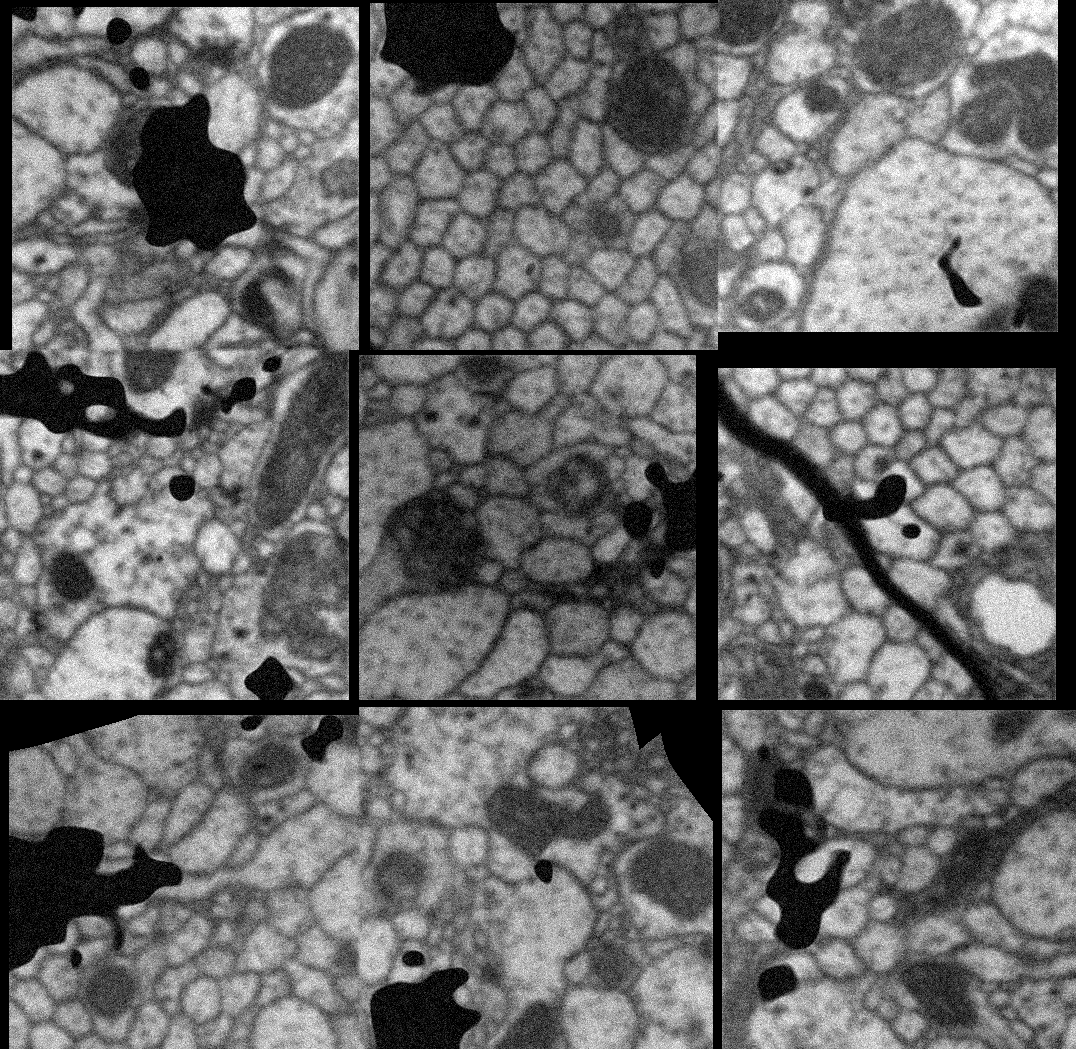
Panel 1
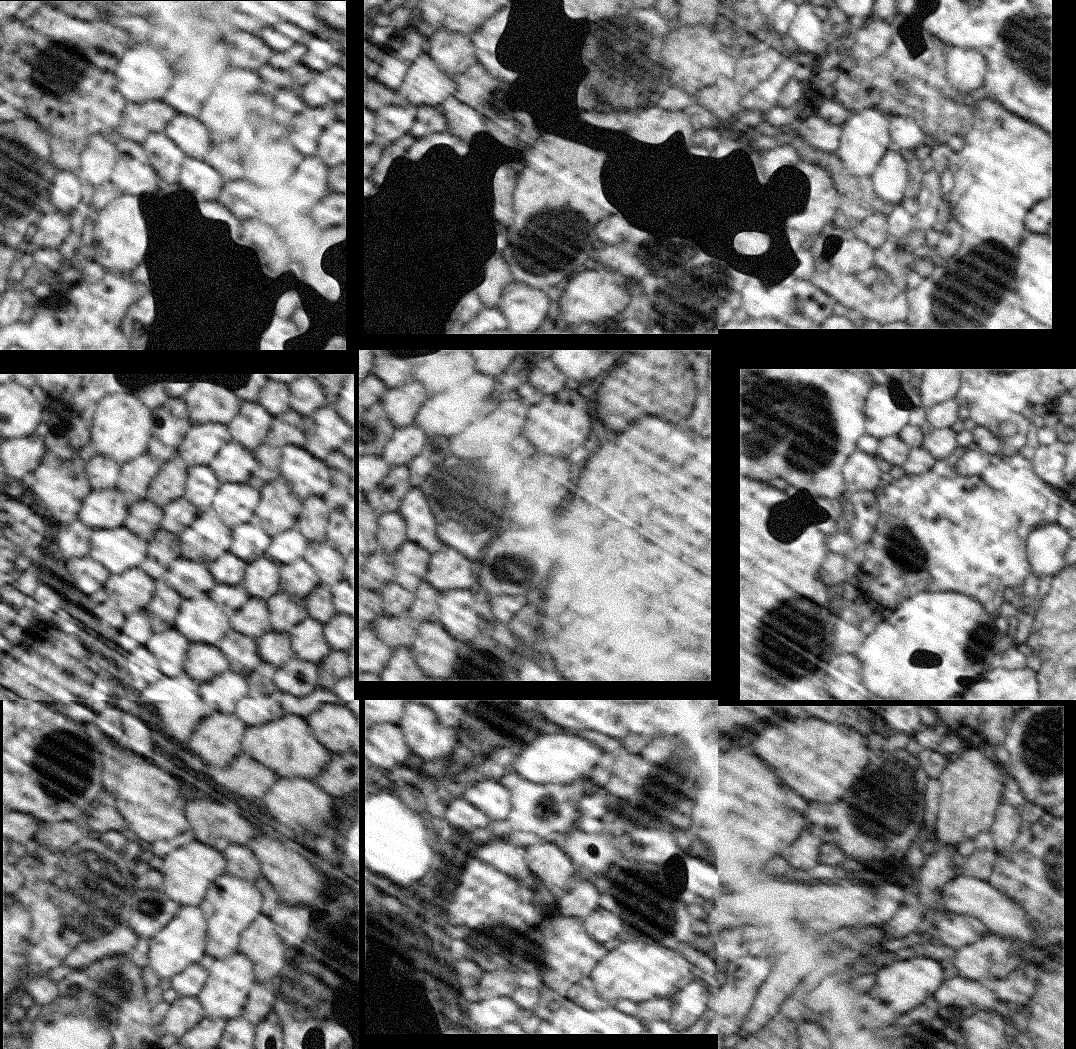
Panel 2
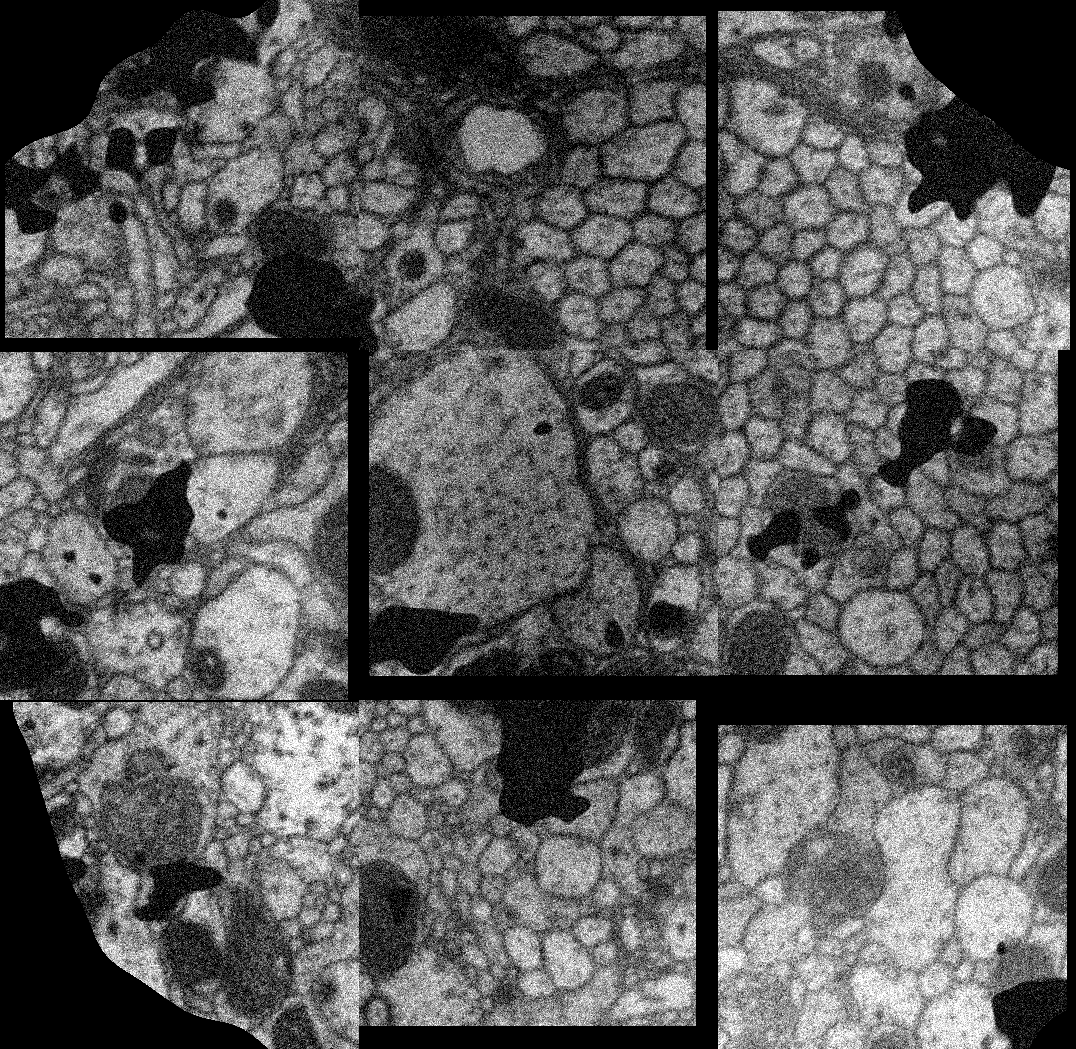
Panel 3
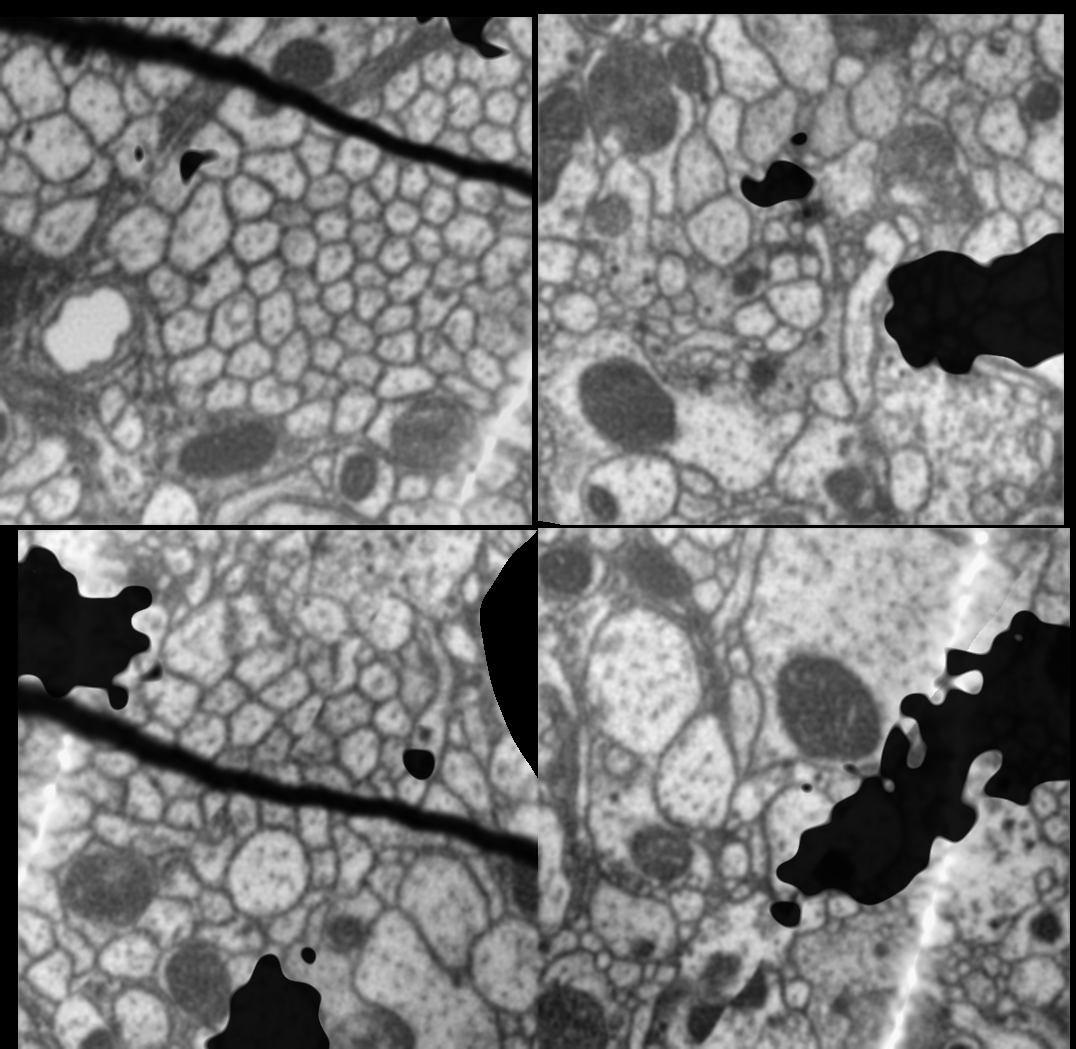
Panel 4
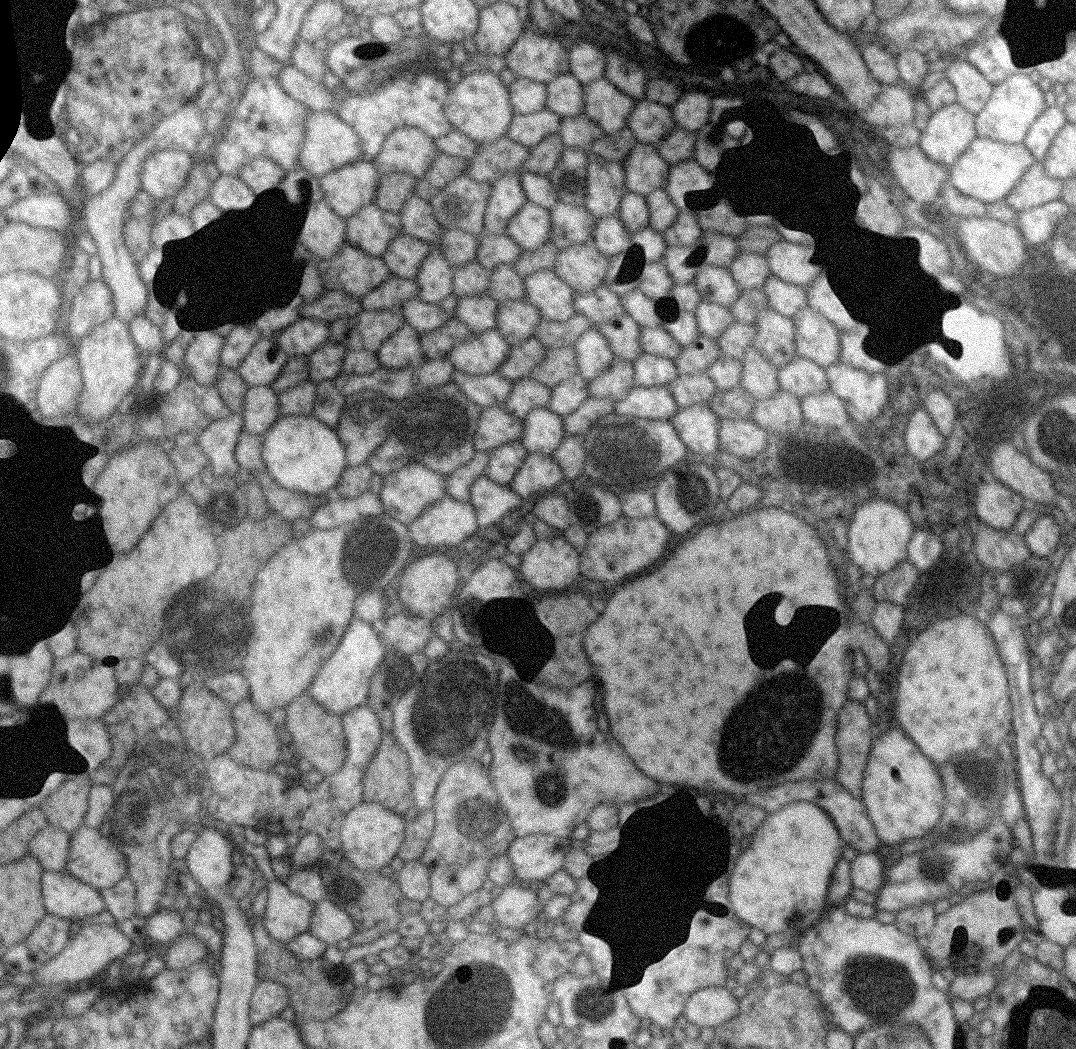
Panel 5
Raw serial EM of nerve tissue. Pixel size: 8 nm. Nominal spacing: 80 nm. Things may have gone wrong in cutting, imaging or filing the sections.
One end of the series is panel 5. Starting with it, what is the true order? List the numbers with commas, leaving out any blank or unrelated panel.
5, 4, 3, 2, 1

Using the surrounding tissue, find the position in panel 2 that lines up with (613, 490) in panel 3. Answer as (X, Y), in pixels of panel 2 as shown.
(561, 473)

